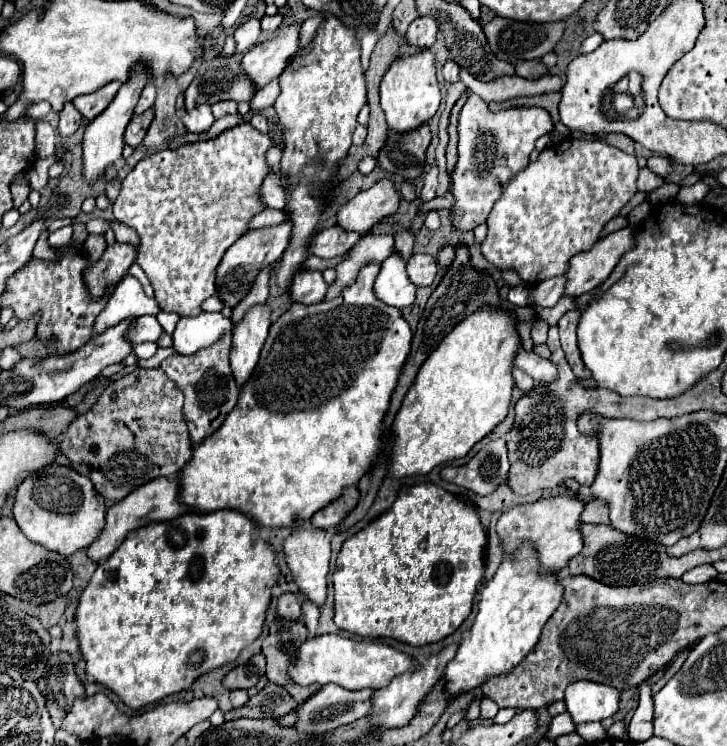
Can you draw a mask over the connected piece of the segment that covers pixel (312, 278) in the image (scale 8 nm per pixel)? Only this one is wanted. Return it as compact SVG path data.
M305 270L305 272L297 274L297 280L293 280L291 298L293 298L293 302L301 302L301 304L319 304L319 302L323 302L327 288L329 286L323 280L321 272Z

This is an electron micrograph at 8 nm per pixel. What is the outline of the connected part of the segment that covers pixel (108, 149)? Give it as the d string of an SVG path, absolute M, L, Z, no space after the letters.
M135 68L135 72L131 74L131 84L121 86L119 92L115 94L113 104L107 106L107 112L103 112L103 116L97 116L85 128L85 138L83 138L83 180L87 184L93 184L99 178L105 178L107 168L111 164L115 164L117 160L121 160L123 146L125 146L123 134L125 134L125 128L127 128L129 120L133 118L133 108L139 100L139 92L145 86L147 86L147 72L143 72L143 68Z

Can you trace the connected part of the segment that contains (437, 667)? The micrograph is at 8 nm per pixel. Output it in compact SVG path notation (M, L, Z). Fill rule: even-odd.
M451 644L449 648L445 648L443 652L427 658L421 666L419 672L409 672L403 676L395 676L395 680L391 680L391 684L387 688L383 688L383 692L375 692L375 696L371 696L371 710L367 714L367 720L371 726L379 726L379 728L401 728L405 724L411 722L411 718L415 716L415 712L419 710L419 704L427 698L429 690L441 680L445 666L455 658L457 646Z

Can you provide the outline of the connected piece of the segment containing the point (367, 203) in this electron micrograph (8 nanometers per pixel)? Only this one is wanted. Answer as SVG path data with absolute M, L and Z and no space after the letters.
M381 180L373 188L359 192L337 212L337 224L345 230L365 234L373 224L389 218L399 208L399 192L391 180Z

